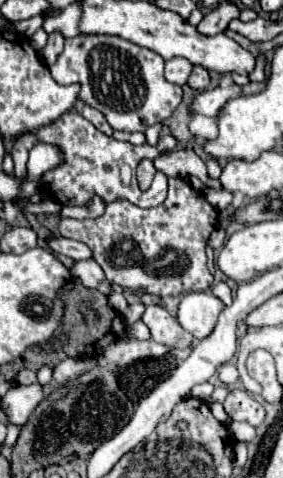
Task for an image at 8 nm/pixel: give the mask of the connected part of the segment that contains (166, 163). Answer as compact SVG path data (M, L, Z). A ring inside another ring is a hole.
M180 148L180 150L174 150L174 152L168 152L168 154L162 154L154 160L154 166L158 170L162 170L166 176L196 176L202 180L202 184L206 188L212 188L212 190L222 190L220 182L210 178L208 176L208 170L206 170L206 164L200 160L200 156L196 156L194 150L190 148Z

